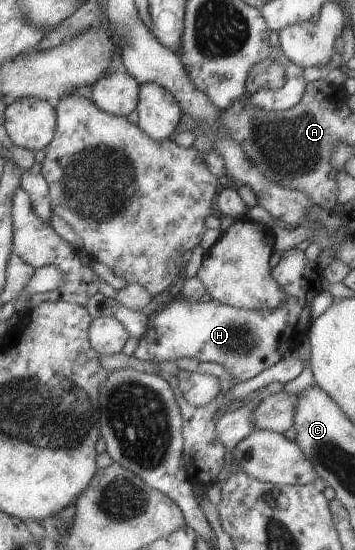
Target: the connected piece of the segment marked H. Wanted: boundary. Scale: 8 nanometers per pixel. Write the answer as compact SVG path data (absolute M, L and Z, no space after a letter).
M294 246L281 253L280 260L271 269L271 274L274 281L282 286L285 295L285 300L279 306L245 310L209 298L202 302L186 300L179 296L172 298L164 309L157 310L148 317L146 331L139 337L134 357L158 364L180 358L220 364L231 375L234 384L249 380L264 369L272 367L282 359L286 351L296 349L300 340L306 337L309 322L315 314L313 297L320 290L322 277L315 263L309 262L304 256L303 246Z

